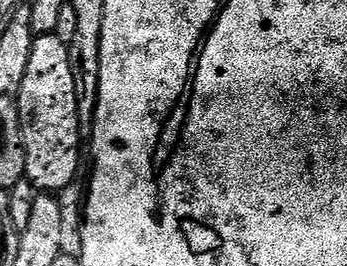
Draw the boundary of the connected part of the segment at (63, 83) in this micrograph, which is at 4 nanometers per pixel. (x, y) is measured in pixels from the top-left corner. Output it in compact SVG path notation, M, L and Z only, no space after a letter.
M52 33L38 36L33 45L33 53L29 53L29 69L25 69L25 81L21 81L19 94L19 116L23 130L23 148L27 162L26 178L39 193L60 193L75 179L79 171L79 102L73 81L73 65L71 49L60 41L59 36Z

